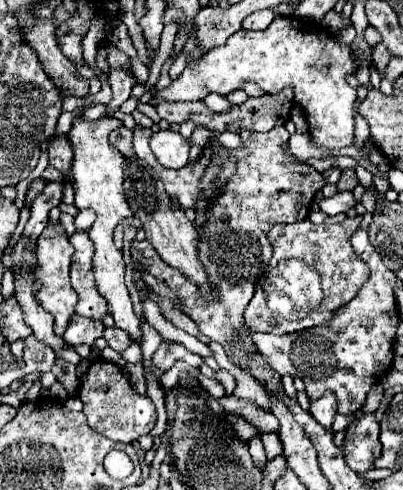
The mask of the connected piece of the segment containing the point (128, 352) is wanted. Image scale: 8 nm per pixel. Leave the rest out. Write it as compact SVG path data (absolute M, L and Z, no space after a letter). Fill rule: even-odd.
M132 343L122 352L124 359L131 364L142 364L142 353L137 343Z

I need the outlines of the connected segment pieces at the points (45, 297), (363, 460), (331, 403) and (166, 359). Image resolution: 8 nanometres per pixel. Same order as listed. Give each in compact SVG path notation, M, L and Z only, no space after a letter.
M61 223L57 225L47 225L41 237L37 239L37 259L39 259L39 281L41 281L41 291L37 293L39 303L55 315L55 335L63 335L69 319L75 313L75 303L77 295L69 283L69 267L71 267L71 257L73 257L73 247L69 243L69 237L65 235Z
M373 413L361 415L347 427L341 451L353 471L363 473L373 467L373 461L381 455L379 423Z
M333 391L323 393L323 397L319 397L317 401L311 401L309 413L323 425L323 427L331 427L333 417L337 413L337 399Z
M163 341L163 343L159 345L159 349L155 351L155 355L153 355L153 365L159 367L159 369L163 369L163 371L171 369L175 361L179 360L184 360L195 368L199 368L203 363L203 358L187 351L187 349L185 349L181 343L177 343L177 341Z

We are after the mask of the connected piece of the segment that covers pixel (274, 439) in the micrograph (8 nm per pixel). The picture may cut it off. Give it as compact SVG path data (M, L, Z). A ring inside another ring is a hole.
M261 433L261 439L263 439L265 450L267 450L267 453L270 453L270 460L283 455L283 445L277 433Z

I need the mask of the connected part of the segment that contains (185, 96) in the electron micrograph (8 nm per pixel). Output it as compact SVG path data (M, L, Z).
M275 17L265 31L239 29L235 35L231 35L231 39L227 39L223 47L215 47L207 55L203 55L197 67L187 67L177 79L171 81L169 87L159 89L155 93L155 99L149 99L149 105L163 103L163 101L197 101L197 99L205 99L209 93L227 95L235 89L241 89L245 81L255 81L267 93L277 93L287 85L293 85L295 103L299 103L305 111L313 145L319 149L341 149L355 143L353 103L357 97L355 97L355 89L345 81L345 75L353 73L355 69L357 65L353 61L349 45L339 43L331 33L323 31L321 25L307 23L295 17Z

